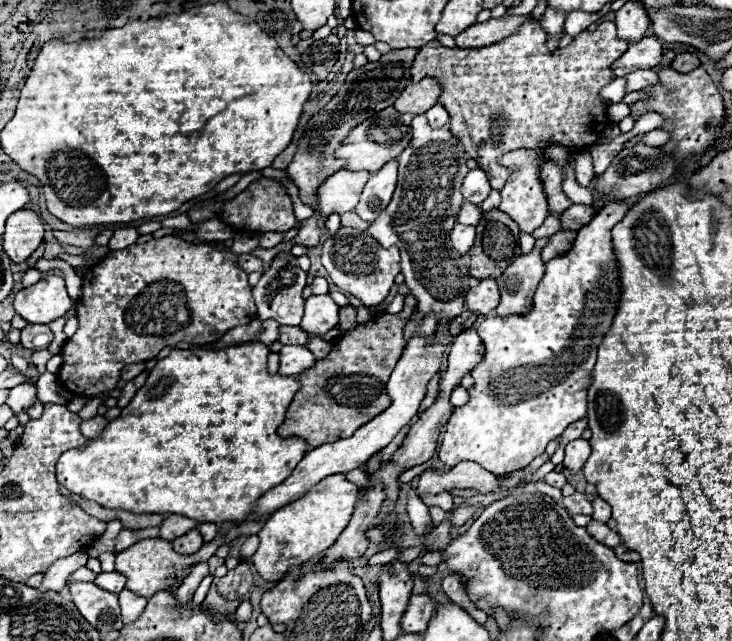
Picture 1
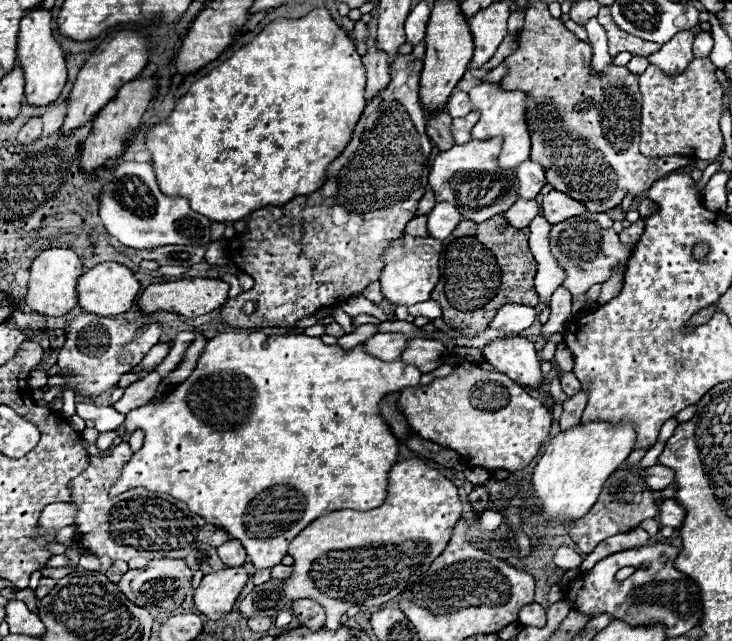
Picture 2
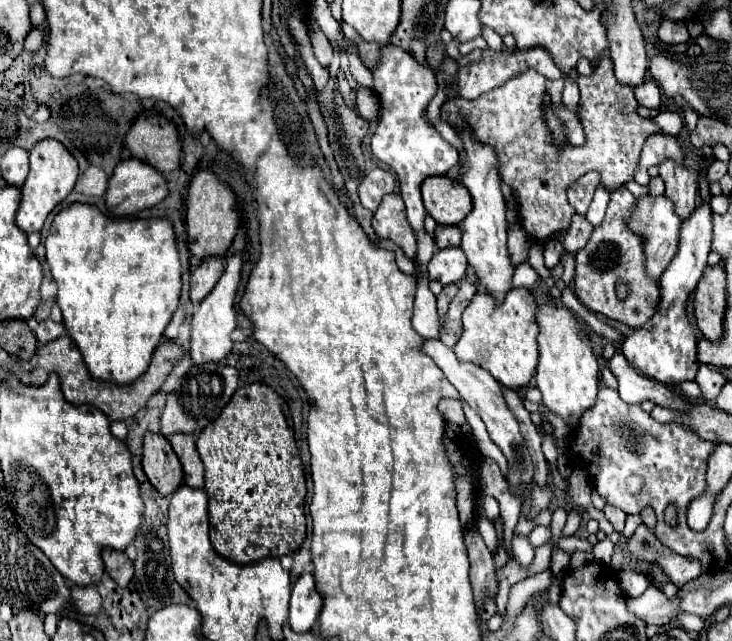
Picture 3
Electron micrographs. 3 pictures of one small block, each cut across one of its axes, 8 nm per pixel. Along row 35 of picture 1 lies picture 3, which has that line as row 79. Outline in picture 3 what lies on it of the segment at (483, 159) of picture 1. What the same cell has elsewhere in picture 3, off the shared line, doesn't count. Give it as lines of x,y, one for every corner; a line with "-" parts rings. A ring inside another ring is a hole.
600,58
594,66
594,74
588,78
580,76
578,86
582,94
580,122
586,142
578,148
566,146
566,150
556,150
552,134
544,122
542,96
546,92
546,78
536,70
522,72
476,100
456,98
442,106
442,118
450,126
468,122
480,142
496,148
502,180
512,188
520,204
520,222
524,230
538,240
570,226
574,208
566,200
566,188
572,182
590,170
598,170
608,190
624,186
634,178
644,140
652,132
658,132
656,124
646,122
636,114
638,102
634,92
630,86
618,84
610,58

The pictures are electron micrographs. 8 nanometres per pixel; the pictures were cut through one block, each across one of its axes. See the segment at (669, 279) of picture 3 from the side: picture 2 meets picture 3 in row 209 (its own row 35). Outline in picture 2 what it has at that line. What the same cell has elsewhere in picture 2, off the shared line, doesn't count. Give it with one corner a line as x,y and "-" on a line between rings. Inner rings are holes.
698,32
694,40
694,56
696,58
708,58
712,52
712,36
710,32

